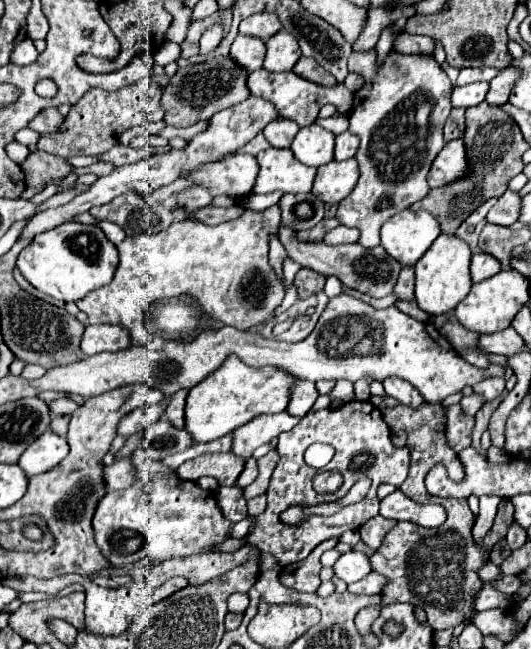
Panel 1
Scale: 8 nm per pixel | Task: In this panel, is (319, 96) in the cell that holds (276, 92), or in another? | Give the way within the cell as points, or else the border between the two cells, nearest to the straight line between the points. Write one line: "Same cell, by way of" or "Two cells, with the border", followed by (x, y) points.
Same cell, by way of (294, 89)

